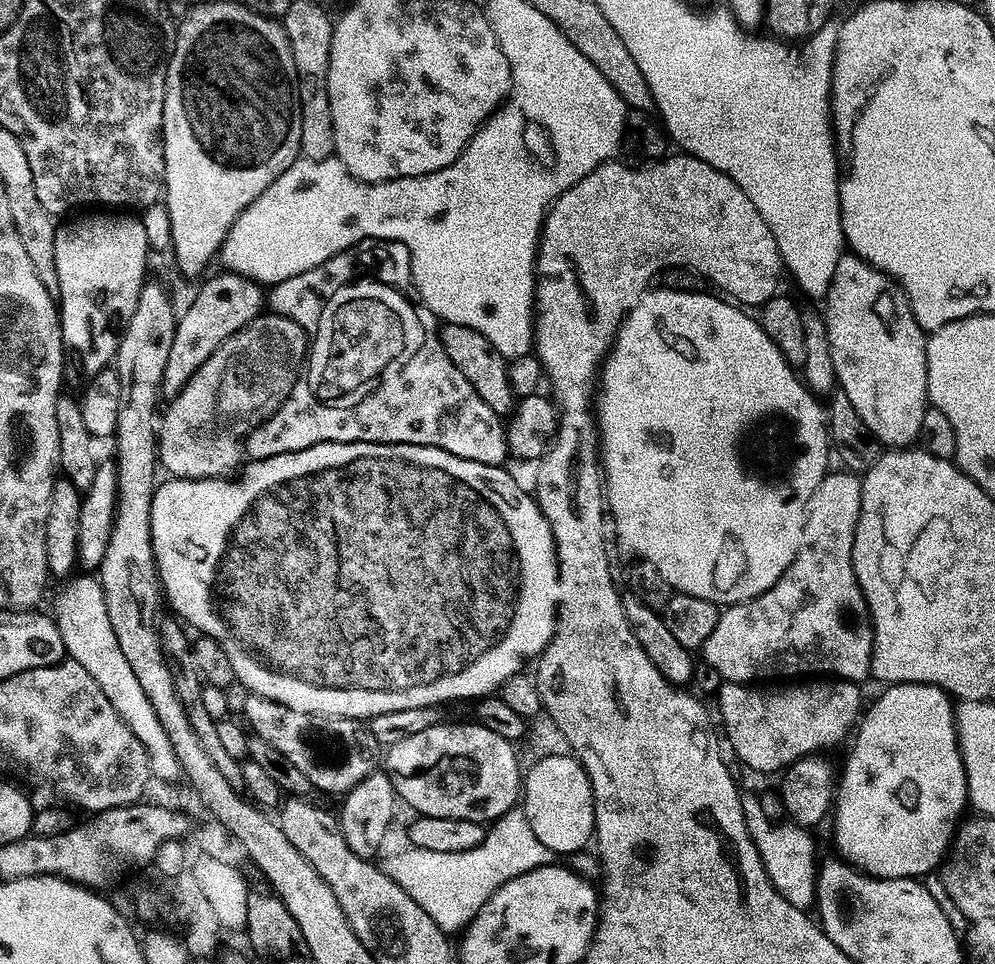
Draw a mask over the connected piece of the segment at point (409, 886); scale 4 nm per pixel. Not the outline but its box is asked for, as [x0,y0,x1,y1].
[386,810,554,934]

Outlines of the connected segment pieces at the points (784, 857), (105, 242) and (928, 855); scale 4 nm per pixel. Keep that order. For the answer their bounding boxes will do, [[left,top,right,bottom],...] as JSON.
[[744,795,818,909],[56,214,150,378],[834,684,969,880]]

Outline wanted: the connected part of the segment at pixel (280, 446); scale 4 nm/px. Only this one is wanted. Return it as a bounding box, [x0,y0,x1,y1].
[245,242,509,468]

